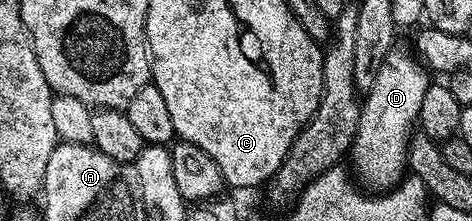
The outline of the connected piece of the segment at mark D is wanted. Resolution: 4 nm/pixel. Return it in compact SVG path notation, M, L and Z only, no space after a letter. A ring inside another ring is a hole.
M397 60L393 68L386 72L378 71L367 89L369 97L364 97L361 105L355 147L352 149L357 176L366 184L366 189L388 190L397 187L403 179L409 162L409 137L415 121L421 115L425 89L431 83L430 73L420 63L417 64Z

